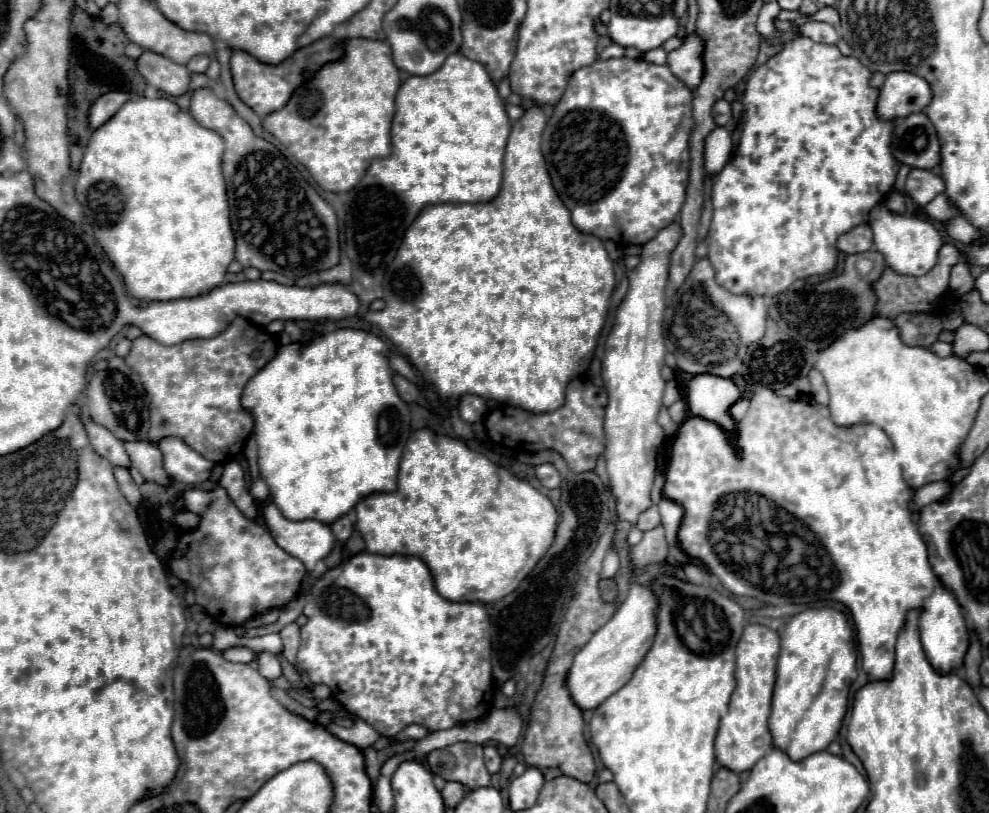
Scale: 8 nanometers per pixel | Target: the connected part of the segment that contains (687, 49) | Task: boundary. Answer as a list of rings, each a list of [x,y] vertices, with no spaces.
[[[692,35],[682,39],[680,49],[668,53],[668,67],[690,89],[696,89],[696,85],[700,85],[700,77],[704,73],[704,67],[700,61],[700,49],[702,49],[700,37]]]

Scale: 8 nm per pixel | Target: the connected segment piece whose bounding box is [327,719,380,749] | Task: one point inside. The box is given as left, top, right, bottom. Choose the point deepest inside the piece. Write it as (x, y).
(361, 734)

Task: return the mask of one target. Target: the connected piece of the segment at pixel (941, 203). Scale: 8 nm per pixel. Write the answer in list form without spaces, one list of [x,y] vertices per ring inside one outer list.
[[[940,193],[940,195],[936,195],[928,205],[922,207],[922,215],[930,217],[930,219],[934,219],[934,221],[938,221],[938,223],[948,223],[948,221],[952,221],[956,215],[960,215],[960,211],[956,209],[956,205],[954,205],[944,193]]]

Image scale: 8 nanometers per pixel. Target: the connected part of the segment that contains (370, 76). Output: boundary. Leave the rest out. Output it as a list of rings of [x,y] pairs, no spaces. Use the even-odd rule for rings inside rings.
[[[344,39],[344,41],[340,41],[340,47],[342,47],[342,57],[340,57],[340,59],[336,59],[336,61],[332,61],[332,63],[326,63],[318,73],[314,73],[314,77],[312,77],[310,81],[304,81],[304,85],[300,85],[300,87],[292,93],[290,101],[288,101],[282,109],[278,109],[278,111],[266,115],[264,121],[262,121],[264,129],[266,129],[268,133],[272,133],[282,145],[286,145],[288,151],[296,157],[296,161],[302,163],[302,165],[312,173],[312,179],[314,179],[324,191],[334,191],[334,193],[352,189],[352,185],[356,185],[356,181],[360,181],[360,177],[364,175],[364,169],[368,169],[368,165],[372,163],[374,157],[386,157],[386,155],[390,153],[390,125],[392,125],[392,117],[394,117],[394,95],[396,95],[396,91],[398,91],[398,87],[400,87],[400,71],[396,69],[396,65],[394,65],[394,61],[392,61],[392,51],[390,51],[390,45],[388,45],[386,41]]]

